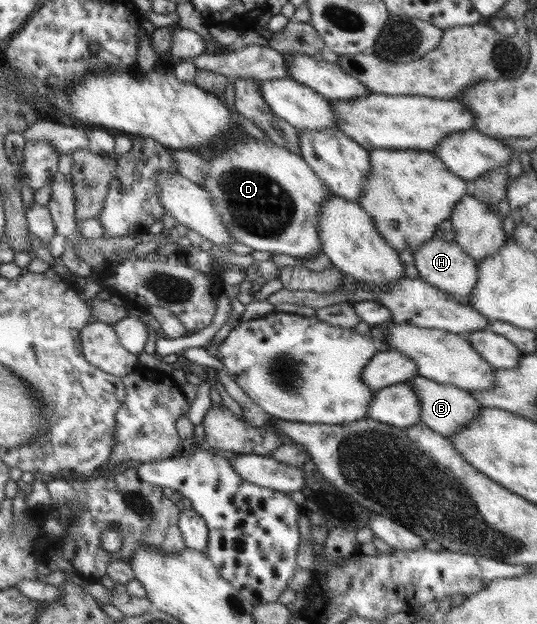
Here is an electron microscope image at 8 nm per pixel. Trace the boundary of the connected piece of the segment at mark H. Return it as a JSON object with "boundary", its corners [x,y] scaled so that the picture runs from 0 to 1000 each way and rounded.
{"boundary":[[[804,380],[769,402],[771,428],[793,454],[827,465],[842,479],[873,489],[873,473],[888,452],[888,418],[849,388]]]}

